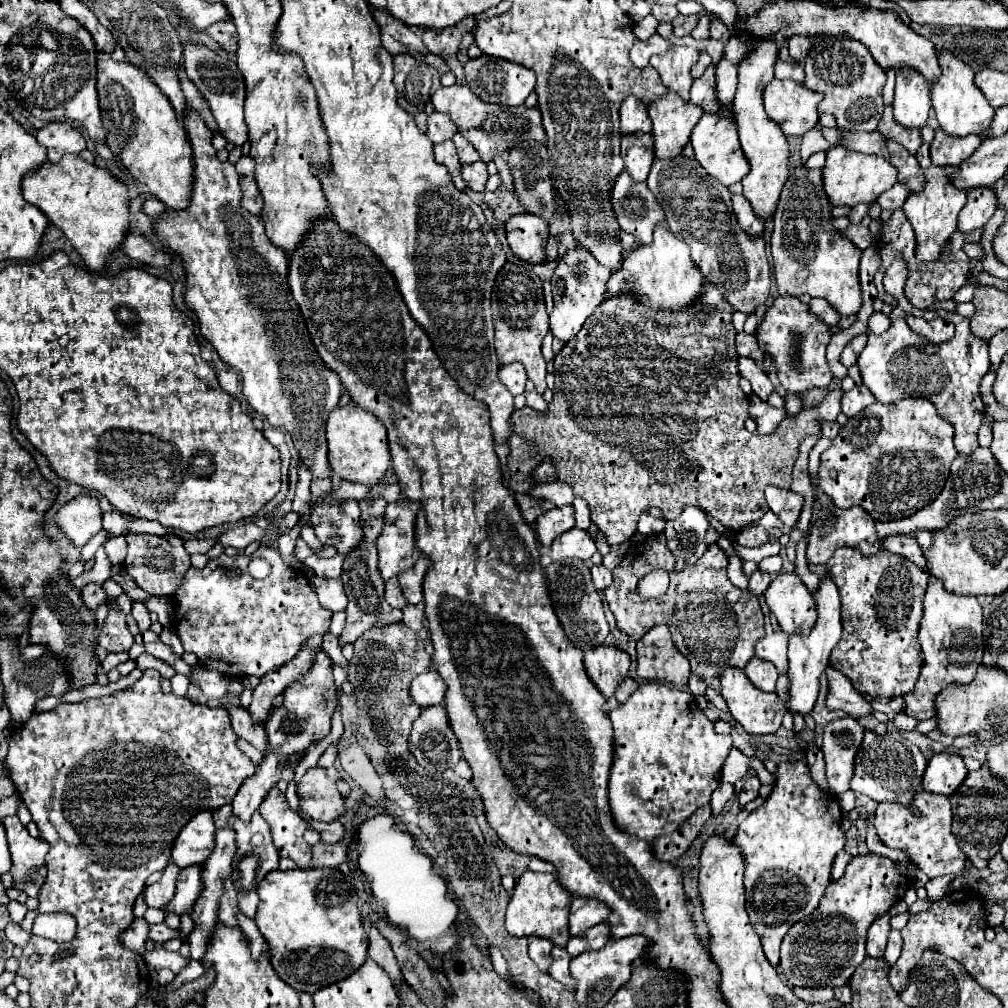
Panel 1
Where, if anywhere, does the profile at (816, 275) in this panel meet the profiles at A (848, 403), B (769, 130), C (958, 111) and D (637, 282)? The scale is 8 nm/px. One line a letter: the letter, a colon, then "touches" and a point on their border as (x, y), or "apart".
A: apart
B: touches (780, 194)
C: apart
D: apart

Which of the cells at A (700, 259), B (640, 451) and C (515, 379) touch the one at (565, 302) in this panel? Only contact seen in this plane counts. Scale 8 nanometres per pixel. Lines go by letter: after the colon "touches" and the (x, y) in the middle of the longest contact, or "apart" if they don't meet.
A: apart
B: touches (585, 321)
C: apart

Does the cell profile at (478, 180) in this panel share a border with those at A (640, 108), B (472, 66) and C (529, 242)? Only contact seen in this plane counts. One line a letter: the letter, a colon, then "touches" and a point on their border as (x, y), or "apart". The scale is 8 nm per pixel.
A: apart
B: apart
C: apart

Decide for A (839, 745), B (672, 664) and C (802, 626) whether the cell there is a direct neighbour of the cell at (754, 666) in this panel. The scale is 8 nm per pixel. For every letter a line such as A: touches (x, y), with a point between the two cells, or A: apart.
A: apart
B: apart
C: apart

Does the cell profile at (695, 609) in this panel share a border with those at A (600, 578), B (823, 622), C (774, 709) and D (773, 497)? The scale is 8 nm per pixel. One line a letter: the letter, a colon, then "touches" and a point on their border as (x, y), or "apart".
A: touches (612, 582)
B: apart
C: touches (722, 673)
D: apart

